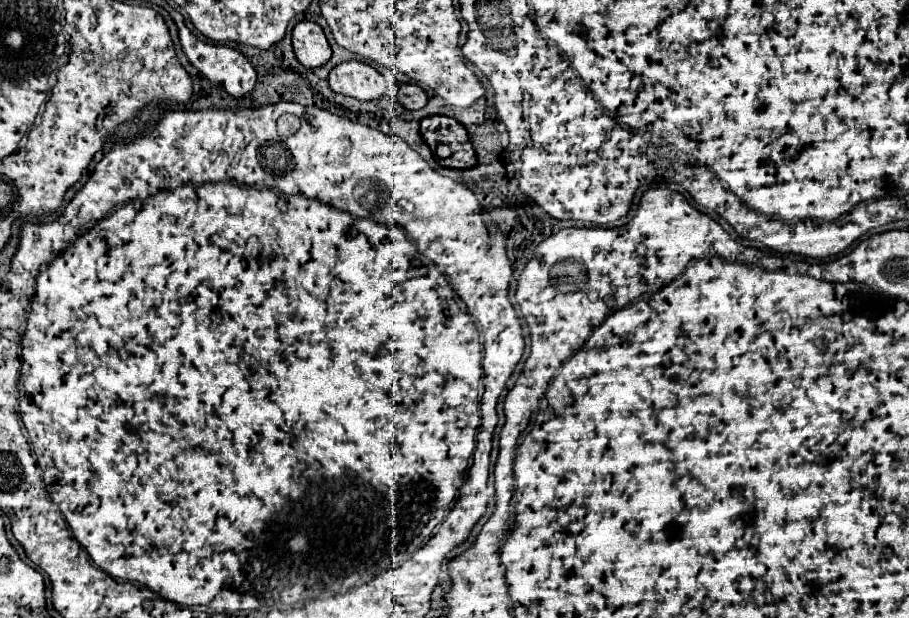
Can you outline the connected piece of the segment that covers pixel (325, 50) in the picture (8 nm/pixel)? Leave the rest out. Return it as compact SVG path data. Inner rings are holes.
M308 20L298 22L292 30L292 46L298 62L304 68L324 66L332 56L330 44L316 22L308 22Z

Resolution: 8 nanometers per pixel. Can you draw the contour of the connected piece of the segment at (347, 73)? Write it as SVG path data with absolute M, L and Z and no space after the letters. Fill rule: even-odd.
M350 60L330 70L328 84L334 92L356 100L376 100L388 92L386 78L366 62Z

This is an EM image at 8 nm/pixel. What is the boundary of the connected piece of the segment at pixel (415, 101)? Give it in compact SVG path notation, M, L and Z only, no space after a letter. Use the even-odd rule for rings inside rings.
M402 84L398 90L398 100L402 102L404 108L408 110L420 110L426 106L428 96L424 94L424 90L416 84Z

